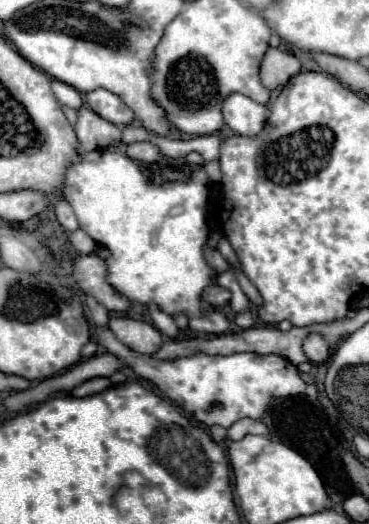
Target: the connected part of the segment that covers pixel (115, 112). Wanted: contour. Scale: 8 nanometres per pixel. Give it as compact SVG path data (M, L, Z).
M98 88L98 90L90 92L90 94L86 94L84 98L86 98L86 104L96 114L100 114L104 120L108 120L108 122L112 122L116 126L128 126L136 118L134 112L128 106L124 106L124 102L116 94L112 94L110 90Z

